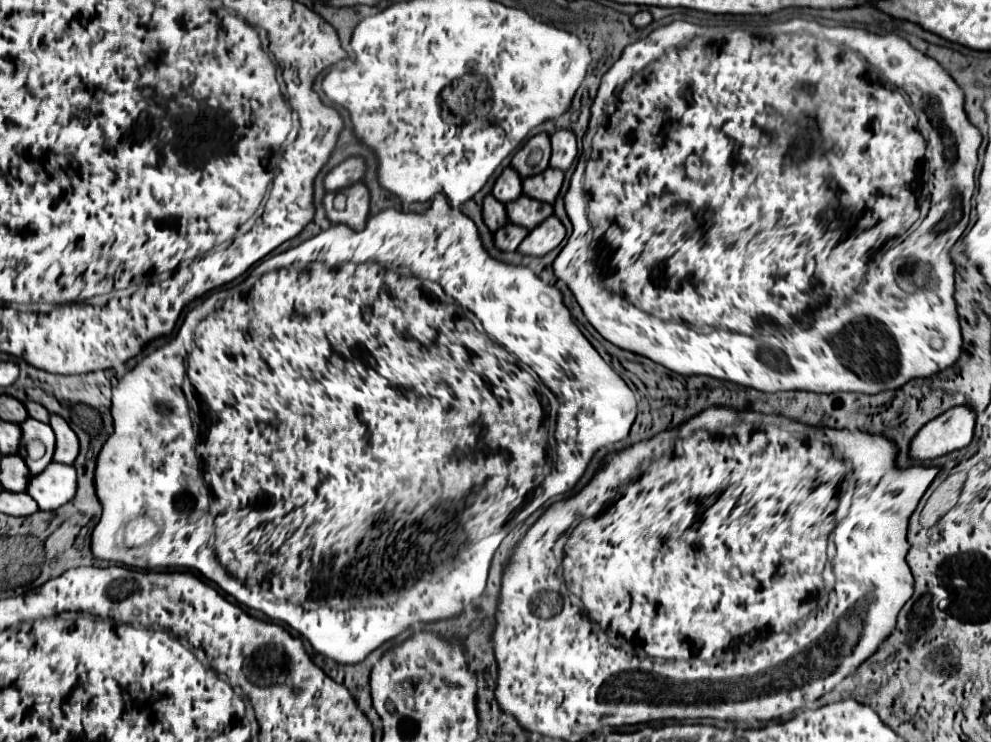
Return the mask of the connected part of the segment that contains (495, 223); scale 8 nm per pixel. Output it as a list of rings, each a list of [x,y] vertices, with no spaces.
[[[487,195],[483,201],[483,221],[489,227],[491,233],[501,229],[501,225],[507,225],[507,213],[505,205],[499,203],[493,195]]]

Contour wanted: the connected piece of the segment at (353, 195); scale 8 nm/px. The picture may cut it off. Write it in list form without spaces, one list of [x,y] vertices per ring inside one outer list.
[[[355,183],[347,189],[341,189],[341,193],[347,199],[347,205],[345,205],[343,211],[337,211],[333,207],[333,201],[335,201],[337,193],[327,193],[323,197],[325,217],[333,225],[347,225],[353,231],[361,231],[365,227],[367,213],[369,213],[369,191],[367,191],[367,187],[363,183]]]

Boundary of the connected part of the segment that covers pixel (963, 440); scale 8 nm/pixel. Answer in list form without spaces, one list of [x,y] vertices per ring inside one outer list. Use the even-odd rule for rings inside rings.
[[[955,407],[929,421],[911,441],[909,457],[913,461],[931,461],[967,447],[973,441],[975,413],[967,407]]]

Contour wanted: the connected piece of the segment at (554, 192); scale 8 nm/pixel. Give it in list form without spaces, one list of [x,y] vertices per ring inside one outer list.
[[[547,167],[543,173],[523,179],[523,195],[553,205],[563,185],[563,171]]]

